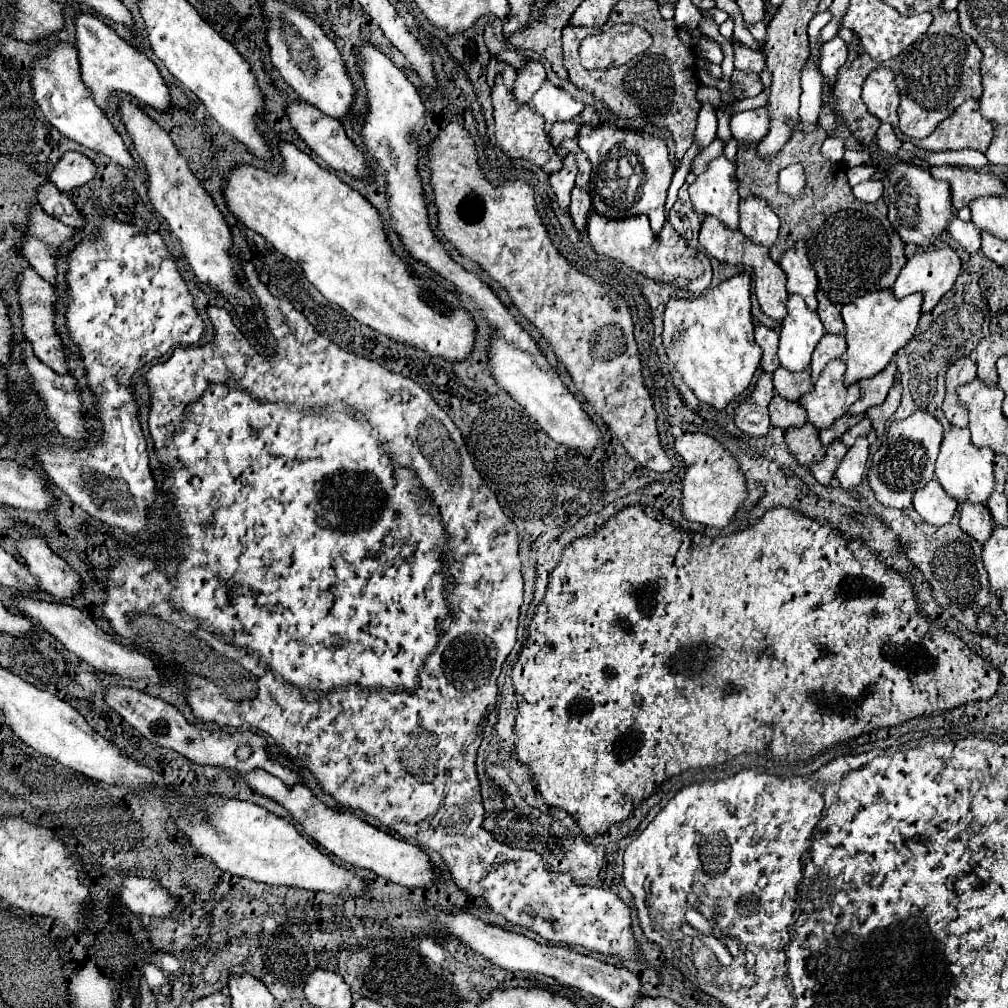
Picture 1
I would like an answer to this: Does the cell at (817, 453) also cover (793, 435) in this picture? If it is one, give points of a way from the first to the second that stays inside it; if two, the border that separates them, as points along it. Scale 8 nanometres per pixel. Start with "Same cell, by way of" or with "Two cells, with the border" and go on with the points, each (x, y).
Same cell, by way of (809, 438)

